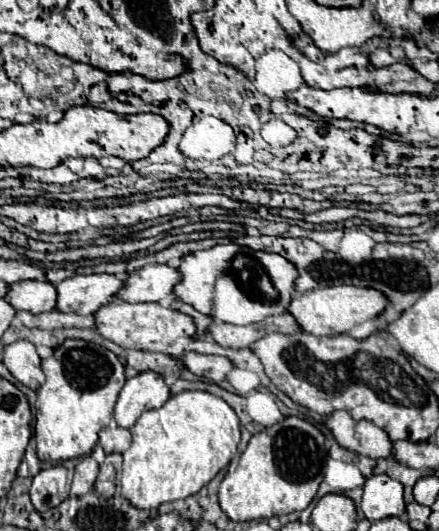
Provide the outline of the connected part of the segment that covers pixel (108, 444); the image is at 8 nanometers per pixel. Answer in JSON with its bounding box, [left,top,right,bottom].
[98,427,132,453]

